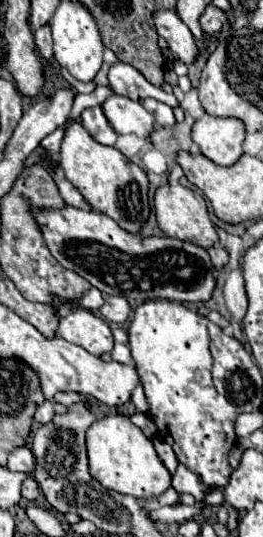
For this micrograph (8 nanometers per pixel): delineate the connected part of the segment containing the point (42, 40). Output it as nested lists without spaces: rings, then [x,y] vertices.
[[[42,26],[40,30],[36,30],[34,42],[36,42],[36,48],[38,48],[40,56],[42,56],[46,62],[52,62],[52,58],[54,58],[54,48],[52,48],[50,26]]]

